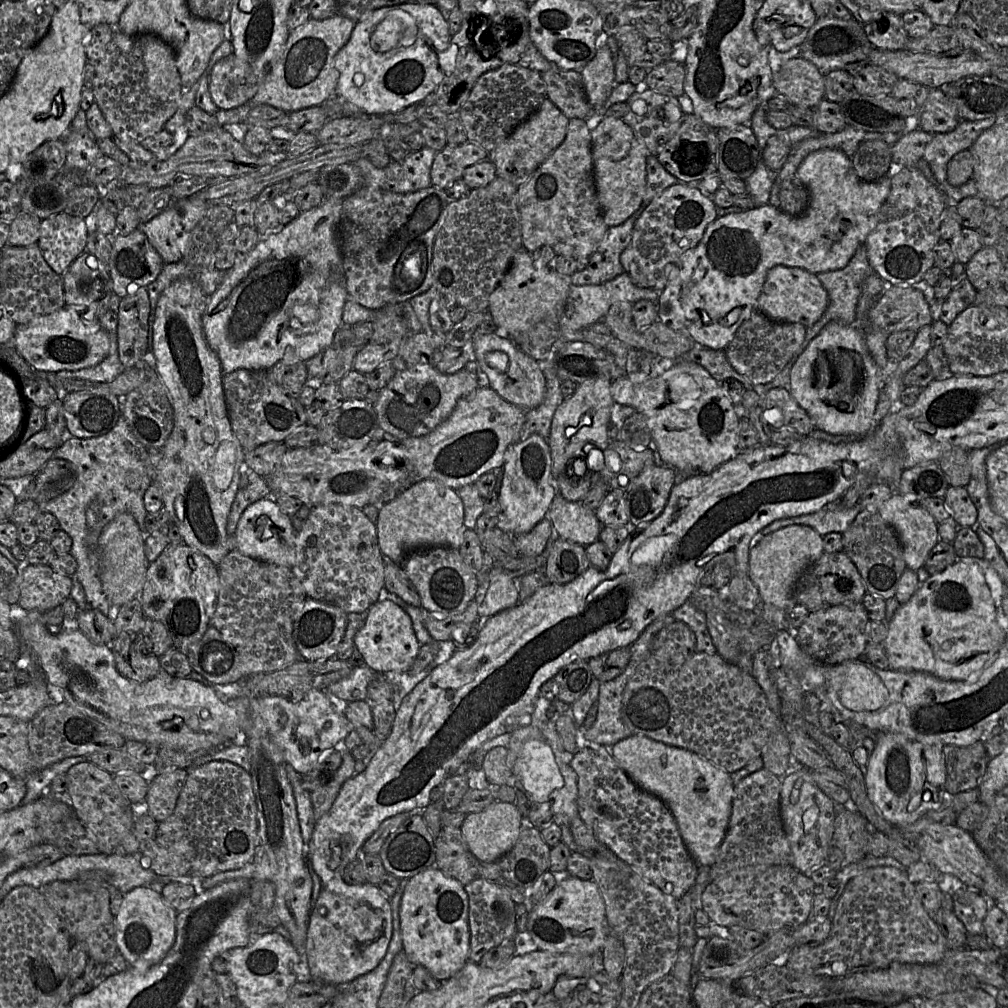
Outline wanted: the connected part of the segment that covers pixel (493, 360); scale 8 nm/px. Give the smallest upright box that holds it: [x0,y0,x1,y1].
[472,333,546,410]

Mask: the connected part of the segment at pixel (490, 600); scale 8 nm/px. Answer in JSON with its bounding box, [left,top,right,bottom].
[479,568,519,617]

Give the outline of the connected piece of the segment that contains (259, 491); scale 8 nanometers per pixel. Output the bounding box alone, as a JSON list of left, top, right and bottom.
[226,476,272,536]

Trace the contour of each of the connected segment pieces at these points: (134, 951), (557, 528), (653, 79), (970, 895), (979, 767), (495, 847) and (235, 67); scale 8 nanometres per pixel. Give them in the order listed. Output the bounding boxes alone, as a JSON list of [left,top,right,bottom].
[[115,886,177,969],[548,492,602,547],[647,59,687,96],[941,875,994,935],[942,742,989,795],[461,800,525,862],[210,54,266,110]]

